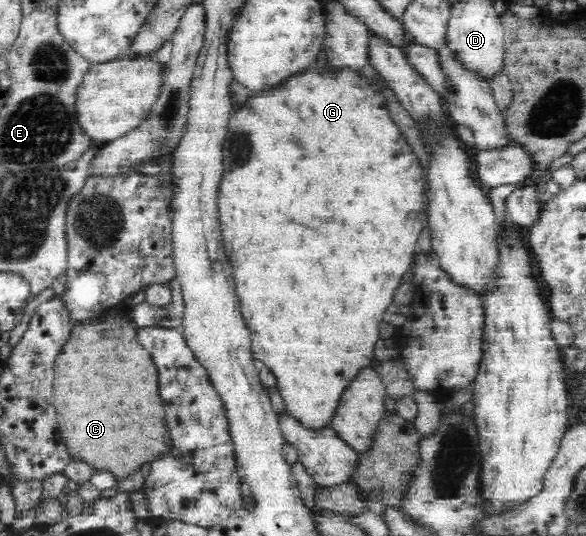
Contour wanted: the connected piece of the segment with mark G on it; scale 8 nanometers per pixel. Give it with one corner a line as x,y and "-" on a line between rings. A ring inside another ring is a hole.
344,65
340,69
326,67
324,71
310,67
288,77
278,87
266,89
256,95
251,92
244,102
235,105
223,138
222,167
223,175
216,189
216,213
220,222
222,244
233,269
241,314
252,333
253,358
262,361
272,370
278,379
276,389
282,395
285,409
298,421
313,427
330,425
342,391
358,373
358,369
368,367
372,361
372,347
376,339
379,339
378,323
386,318
384,312
393,301
394,291
399,286
402,275
410,267
420,232
425,228
422,196
425,182
420,160
390,119
386,101
377,84
-
408,213
416,213
416,217
408,219

